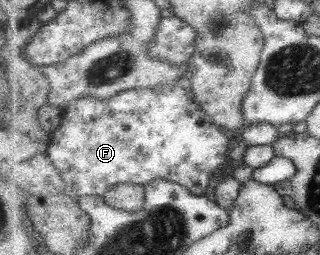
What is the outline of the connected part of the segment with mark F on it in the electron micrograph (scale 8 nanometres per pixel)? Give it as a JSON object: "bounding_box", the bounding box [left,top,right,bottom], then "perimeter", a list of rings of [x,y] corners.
{"bounding_box":[46,83,234,200],"perimeter":[[[182,83],[129,89],[111,100],[75,99],[61,110],[61,127],[48,136],[46,153],[65,180],[65,194],[75,200],[84,196],[102,197],[118,183],[146,186],[159,178],[180,183],[194,195],[204,196],[213,173],[227,161],[234,144],[234,140],[221,131],[222,127],[203,111],[190,86]]]}

